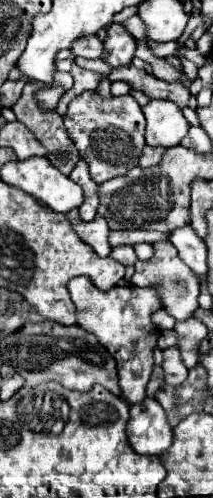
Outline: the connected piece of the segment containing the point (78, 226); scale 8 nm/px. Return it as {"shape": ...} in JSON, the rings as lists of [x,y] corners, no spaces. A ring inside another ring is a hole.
{"shape":[[[75,208],[69,210],[65,216],[67,216],[67,220],[71,222],[71,228],[75,230],[75,234],[77,234],[83,242],[91,244],[93,250],[95,250],[101,258],[109,256],[109,252],[111,252],[111,246],[109,246],[109,240],[107,240],[107,238],[109,238],[109,226],[107,226],[105,218],[101,218],[101,216],[97,214],[91,222],[83,222],[83,220],[79,218],[79,214],[77,214]]]}

